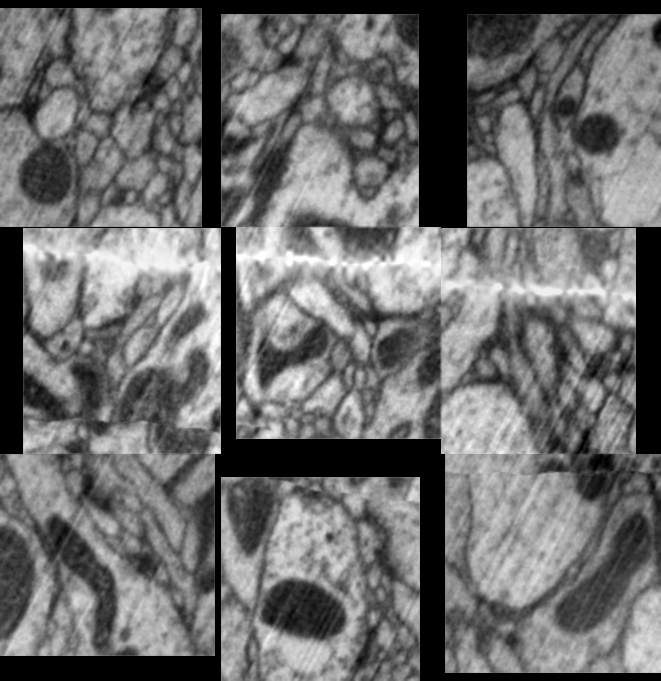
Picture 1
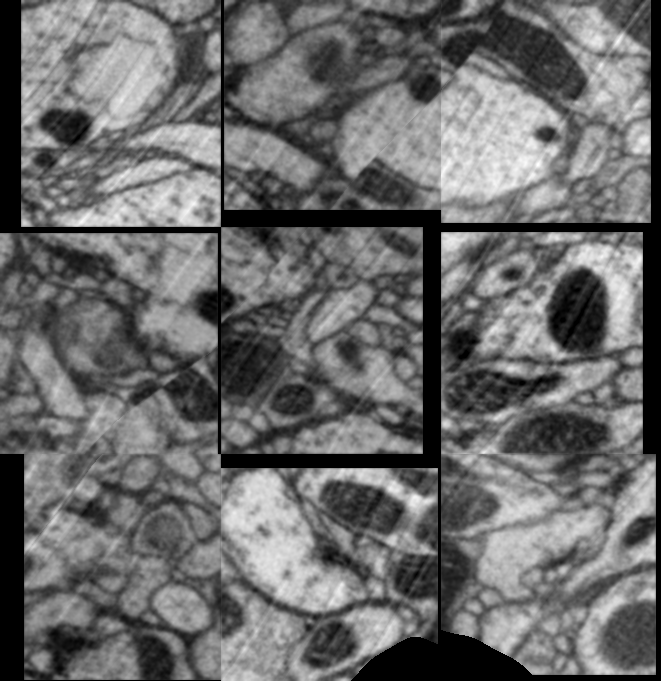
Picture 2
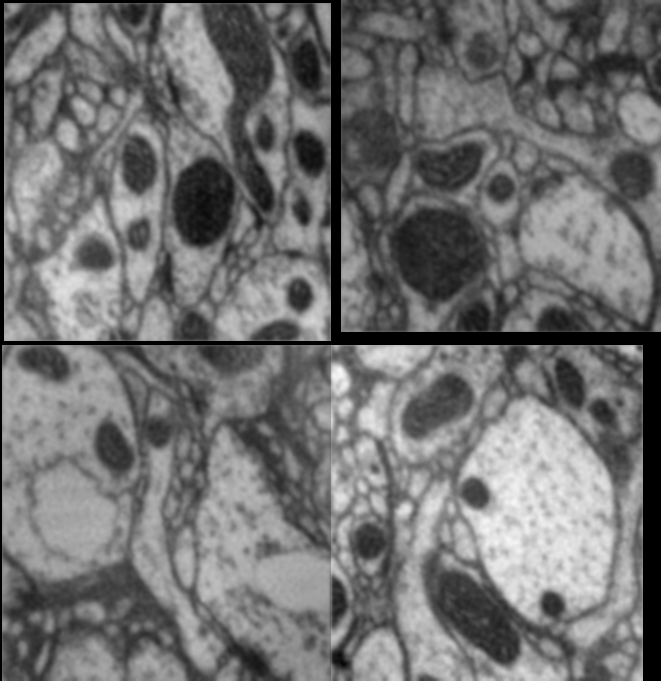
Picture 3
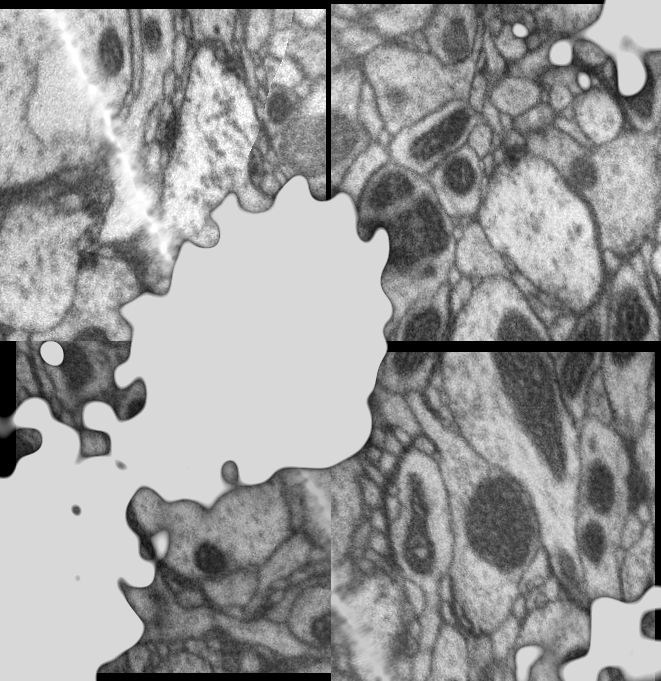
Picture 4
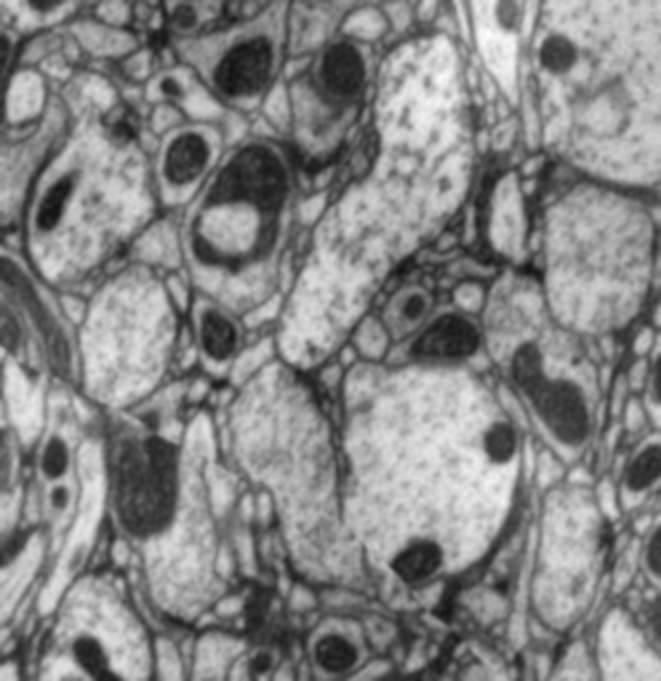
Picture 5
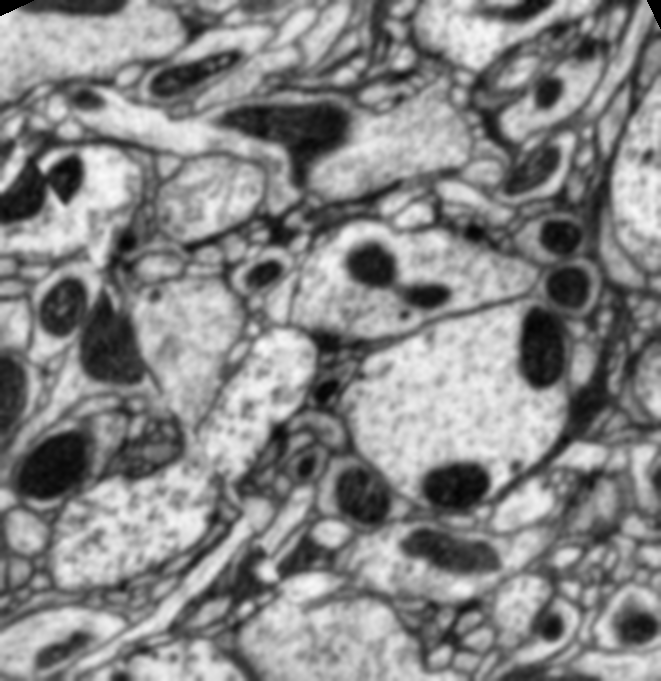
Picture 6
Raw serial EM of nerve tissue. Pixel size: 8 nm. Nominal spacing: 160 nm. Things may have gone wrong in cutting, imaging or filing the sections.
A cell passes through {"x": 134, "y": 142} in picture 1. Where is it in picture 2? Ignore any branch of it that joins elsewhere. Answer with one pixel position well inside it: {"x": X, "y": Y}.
{"x": 163, "y": 529}

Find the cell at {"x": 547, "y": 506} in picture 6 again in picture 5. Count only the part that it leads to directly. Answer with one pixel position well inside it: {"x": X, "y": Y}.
{"x": 549, "y": 470}

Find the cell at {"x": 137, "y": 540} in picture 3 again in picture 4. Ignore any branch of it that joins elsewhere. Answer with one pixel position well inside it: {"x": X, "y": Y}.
{"x": 158, "y": 29}

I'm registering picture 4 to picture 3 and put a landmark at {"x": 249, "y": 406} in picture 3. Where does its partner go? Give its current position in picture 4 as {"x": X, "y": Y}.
{"x": 220, "y": 33}

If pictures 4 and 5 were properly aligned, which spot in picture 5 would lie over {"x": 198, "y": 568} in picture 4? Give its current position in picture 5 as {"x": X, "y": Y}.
{"x": 449, "y": 563}

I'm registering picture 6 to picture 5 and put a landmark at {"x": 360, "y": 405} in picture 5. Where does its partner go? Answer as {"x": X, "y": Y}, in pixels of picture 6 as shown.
{"x": 374, "y": 386}

